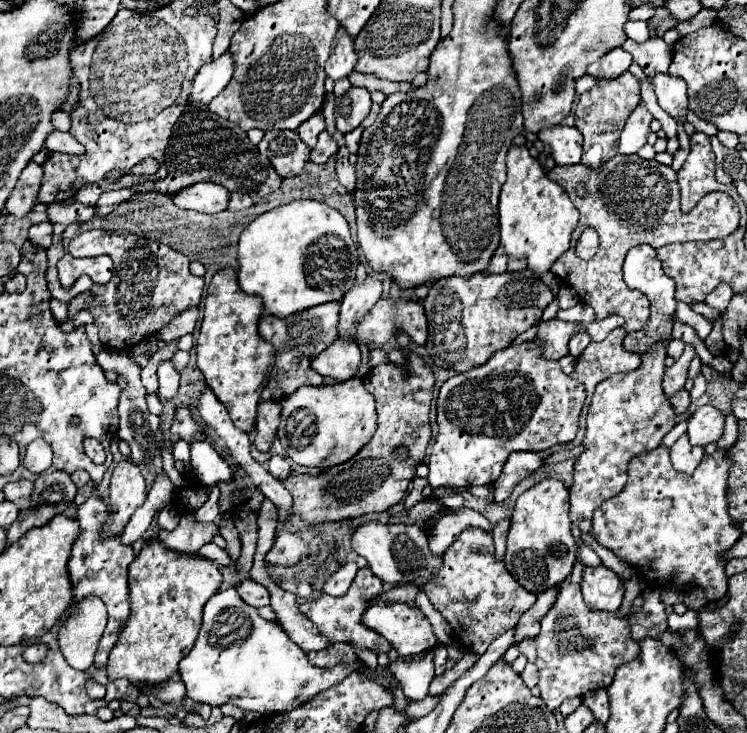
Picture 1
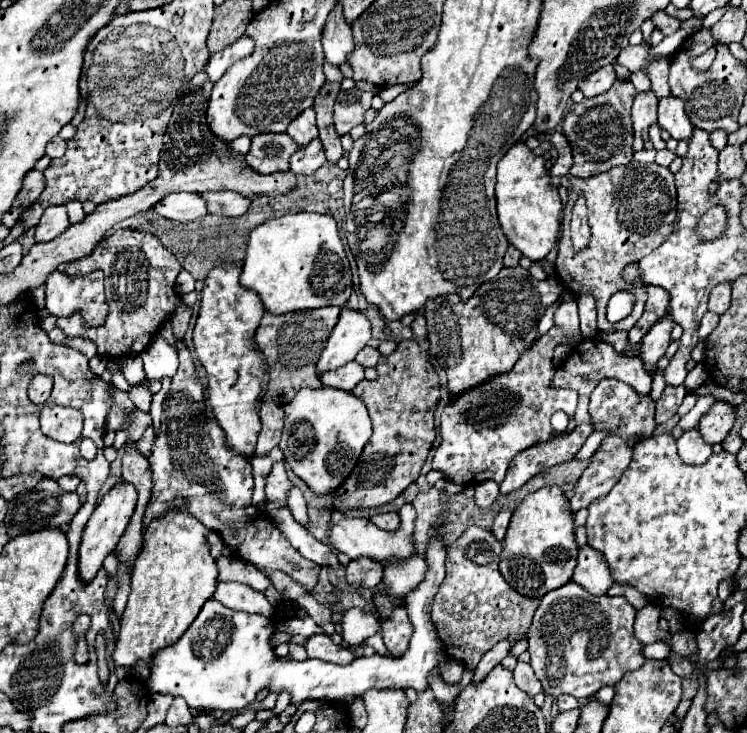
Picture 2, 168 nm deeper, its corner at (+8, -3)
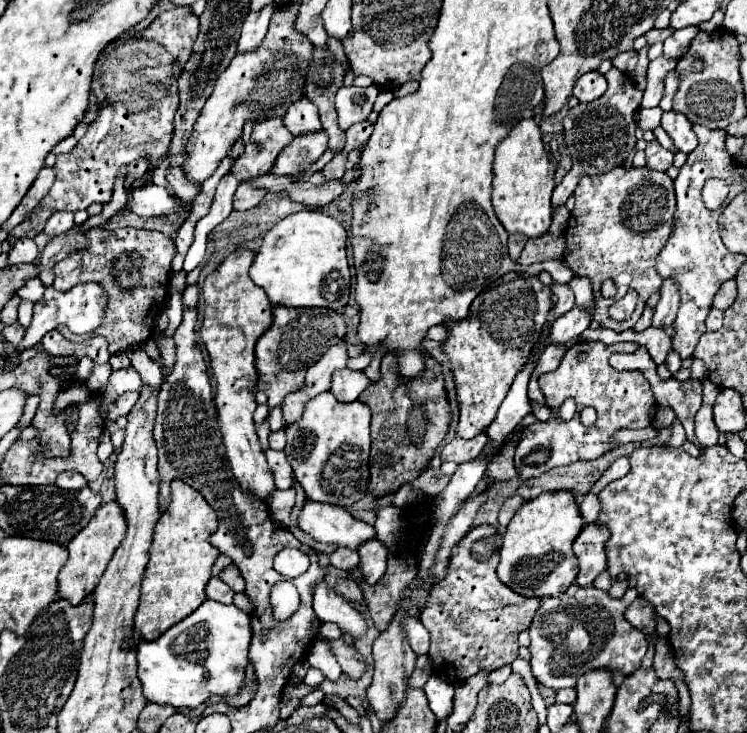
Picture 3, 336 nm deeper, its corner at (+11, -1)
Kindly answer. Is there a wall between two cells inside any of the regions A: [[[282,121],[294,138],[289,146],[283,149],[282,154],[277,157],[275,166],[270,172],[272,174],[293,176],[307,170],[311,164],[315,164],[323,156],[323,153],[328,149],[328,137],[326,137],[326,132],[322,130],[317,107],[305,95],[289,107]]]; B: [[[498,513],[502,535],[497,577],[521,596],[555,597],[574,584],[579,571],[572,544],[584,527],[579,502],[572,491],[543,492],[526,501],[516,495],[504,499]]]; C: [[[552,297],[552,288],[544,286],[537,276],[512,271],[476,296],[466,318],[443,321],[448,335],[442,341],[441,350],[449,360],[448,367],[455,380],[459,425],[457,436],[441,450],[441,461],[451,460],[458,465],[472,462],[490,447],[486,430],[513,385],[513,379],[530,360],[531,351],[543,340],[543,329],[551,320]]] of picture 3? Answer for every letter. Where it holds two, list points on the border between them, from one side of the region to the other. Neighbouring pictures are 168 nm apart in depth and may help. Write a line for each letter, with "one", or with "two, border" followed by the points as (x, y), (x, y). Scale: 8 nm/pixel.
A: two, border (321, 130), (313, 133), (303, 133), (300, 136), (294, 137)
B: two, border (524, 501), (510, 517), (501, 534)
C: two, border (485, 431), (479, 432), (470, 438), (457, 436)

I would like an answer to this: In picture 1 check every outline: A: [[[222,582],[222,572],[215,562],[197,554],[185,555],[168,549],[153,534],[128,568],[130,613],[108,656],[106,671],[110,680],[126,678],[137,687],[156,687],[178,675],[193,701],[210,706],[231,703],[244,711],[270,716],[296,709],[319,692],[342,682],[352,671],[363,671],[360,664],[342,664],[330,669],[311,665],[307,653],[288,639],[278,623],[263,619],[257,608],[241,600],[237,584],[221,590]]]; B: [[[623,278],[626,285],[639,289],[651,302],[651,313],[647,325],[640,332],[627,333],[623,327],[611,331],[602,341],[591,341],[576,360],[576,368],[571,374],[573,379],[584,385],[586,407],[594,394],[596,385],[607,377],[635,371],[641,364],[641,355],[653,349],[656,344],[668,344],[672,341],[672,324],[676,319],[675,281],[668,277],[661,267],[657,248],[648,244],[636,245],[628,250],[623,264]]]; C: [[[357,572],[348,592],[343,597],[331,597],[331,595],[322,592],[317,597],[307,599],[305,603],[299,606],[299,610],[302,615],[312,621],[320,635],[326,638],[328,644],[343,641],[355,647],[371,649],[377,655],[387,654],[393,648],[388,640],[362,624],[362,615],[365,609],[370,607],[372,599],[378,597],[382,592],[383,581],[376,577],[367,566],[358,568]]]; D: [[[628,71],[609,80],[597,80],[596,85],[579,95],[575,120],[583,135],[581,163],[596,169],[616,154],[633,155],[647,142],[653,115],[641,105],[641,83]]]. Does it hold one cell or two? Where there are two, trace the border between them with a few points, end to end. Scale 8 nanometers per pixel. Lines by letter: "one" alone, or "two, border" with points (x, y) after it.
A: two, border (220, 590), (203, 605), (198, 634), (191, 649), (179, 661), (178, 674)
B: two, border (627, 333), (622, 339), (622, 346), (626, 350), (640, 355)
C: one
D: two, border (640, 105), (628, 115), (619, 132), (616, 145), (618, 153)

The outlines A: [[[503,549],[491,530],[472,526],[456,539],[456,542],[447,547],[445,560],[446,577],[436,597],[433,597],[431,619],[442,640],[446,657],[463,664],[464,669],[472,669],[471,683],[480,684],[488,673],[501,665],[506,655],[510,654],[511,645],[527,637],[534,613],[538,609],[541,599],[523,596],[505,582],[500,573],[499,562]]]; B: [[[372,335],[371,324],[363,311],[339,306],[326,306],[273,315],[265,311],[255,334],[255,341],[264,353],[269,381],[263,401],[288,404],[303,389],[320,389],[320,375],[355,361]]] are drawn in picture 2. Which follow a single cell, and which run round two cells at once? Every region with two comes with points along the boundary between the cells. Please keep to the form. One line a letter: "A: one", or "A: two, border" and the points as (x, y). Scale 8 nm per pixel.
A: two, border (512, 643), (507, 638), (498, 641), (477, 662), (474, 670)
B: two, border (342, 308), (316, 361), (314, 371), (318, 376)

